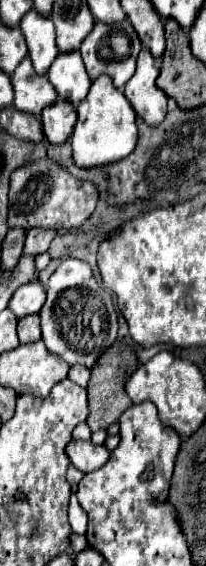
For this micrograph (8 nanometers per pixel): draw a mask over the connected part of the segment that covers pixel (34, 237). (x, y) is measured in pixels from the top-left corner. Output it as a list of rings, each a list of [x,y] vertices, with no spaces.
[[[29,229],[27,231],[27,239],[25,239],[25,255],[39,255],[45,253],[53,241],[53,237],[57,235],[55,229]]]

